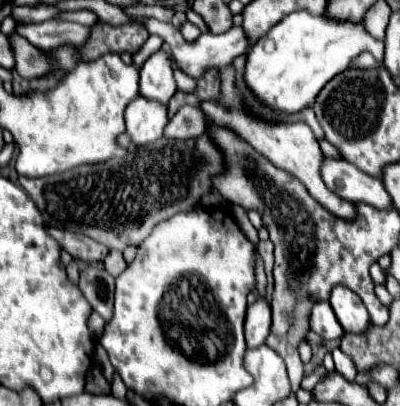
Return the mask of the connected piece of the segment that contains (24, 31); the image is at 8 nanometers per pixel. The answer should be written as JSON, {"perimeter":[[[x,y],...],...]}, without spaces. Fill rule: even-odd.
{"perimeter":[[[46,20],[40,24],[18,24],[16,34],[24,36],[30,44],[34,44],[40,50],[58,48],[62,44],[80,46],[86,42],[90,28],[74,24],[74,22],[58,22],[58,20]]]}

